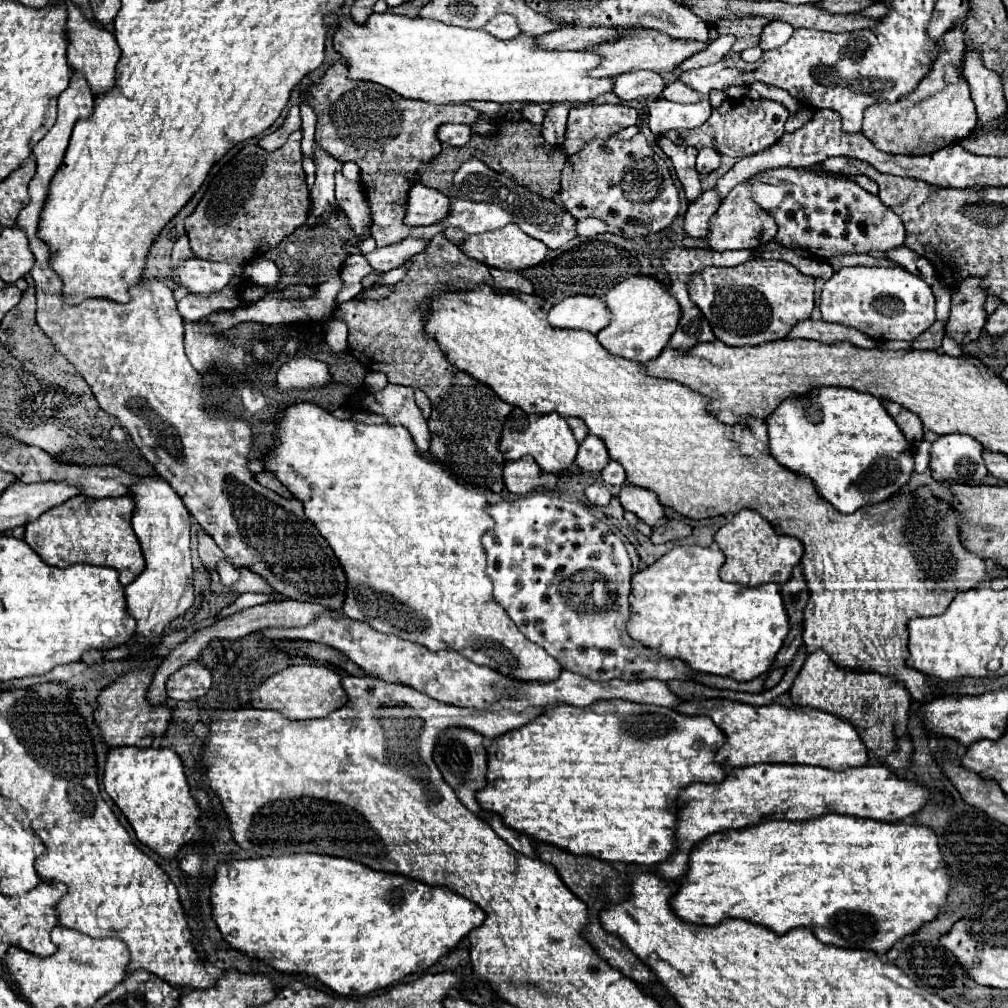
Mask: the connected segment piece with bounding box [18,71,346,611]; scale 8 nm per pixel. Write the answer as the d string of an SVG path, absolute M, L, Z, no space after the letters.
M72 71L70 85L58 97L58 119L54 127L48 131L48 135L34 147L38 169L28 187L30 203L18 215L18 225L26 231L30 249L36 257L36 263L30 271L36 283L36 299L38 299L36 323L52 339L58 351L78 369L78 373L90 385L100 407L106 413L118 417L118 421L128 429L134 445L140 449L144 459L158 471L158 475L164 481L170 483L170 487L180 495L180 499L188 507L190 515L216 541L216 545L224 551L224 555L234 561L234 565L246 567L254 571L256 575L264 577L276 593L288 599L318 603L318 605L340 611L344 605L344 593L346 593L344 571L338 559L334 557L332 549L326 545L326 541L320 537L314 525L306 519L302 503L296 499L278 497L278 493L258 485L254 481L254 475L246 467L250 449L252 449L250 425L242 419L214 417L204 411L200 373L190 365L184 353L184 321L176 309L176 299L172 295L172 289L166 287L166 283L160 279L152 279L152 281L142 279L134 289L130 289L132 301L126 305L112 303L106 299L86 299L82 301L82 305L76 305L76 307L62 303L62 281L50 269L50 263L48 263L50 253L46 245L38 239L38 219L48 193L50 179L60 167L64 151L68 147L72 127L78 119L90 117L92 107L94 107L94 95L90 91L90 85L86 83L82 73Z

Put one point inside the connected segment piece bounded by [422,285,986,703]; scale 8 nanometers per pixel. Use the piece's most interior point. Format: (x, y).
(870, 572)

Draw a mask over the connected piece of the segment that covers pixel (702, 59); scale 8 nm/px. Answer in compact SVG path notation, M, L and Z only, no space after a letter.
M720 35L720 37L714 39L704 51L700 51L700 53L692 55L690 59L682 61L682 63L678 65L678 71L690 71L690 69L698 69L698 67L716 63L716 61L720 61L720 59L730 51L732 45L734 45L732 35Z

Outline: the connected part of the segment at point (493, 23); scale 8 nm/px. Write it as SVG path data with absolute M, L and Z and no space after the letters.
M496 15L494 19L490 19L486 25L484 25L484 31L494 35L496 39L500 41L508 41L508 39L514 39L520 35L520 29L516 25L516 21L510 17L510 15Z

